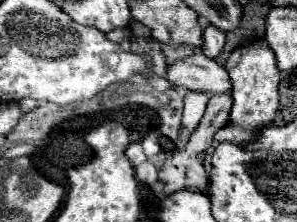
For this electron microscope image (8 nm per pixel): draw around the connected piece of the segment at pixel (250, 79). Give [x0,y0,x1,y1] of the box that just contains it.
[213,38,281,144]

